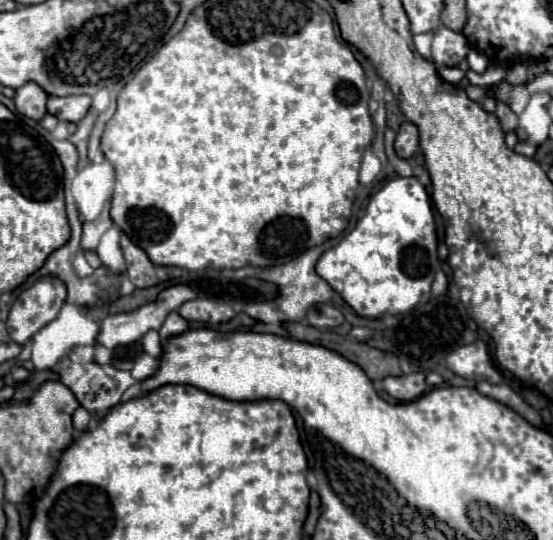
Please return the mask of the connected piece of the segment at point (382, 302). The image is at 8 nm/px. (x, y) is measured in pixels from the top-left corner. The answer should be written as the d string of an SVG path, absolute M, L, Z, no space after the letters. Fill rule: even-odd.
M416 177L390 179L368 203L366 215L336 247L322 253L316 271L326 279L334 291L362 317L382 317L386 313L406 313L418 303L430 301L430 287L440 267L438 263L438 237L432 215L430 197Z

